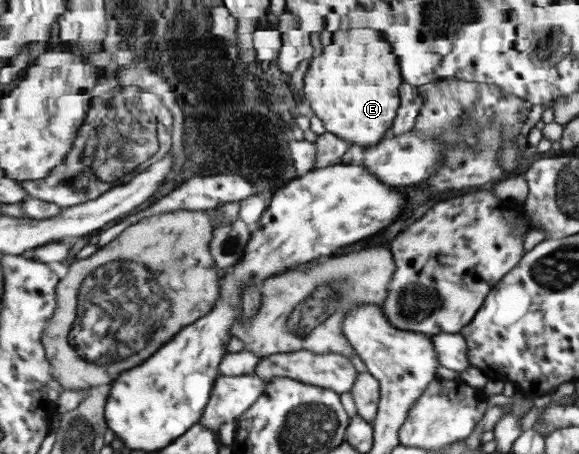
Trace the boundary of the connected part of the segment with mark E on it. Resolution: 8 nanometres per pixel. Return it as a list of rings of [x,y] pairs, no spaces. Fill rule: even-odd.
[[[370,28],[342,30],[333,33],[329,45],[321,48],[318,56],[308,64],[309,69],[305,75],[306,100],[310,102],[314,114],[324,120],[326,130],[361,149],[375,147],[384,141],[396,120],[396,86],[400,84],[398,60],[392,44],[386,42],[380,32]]]

